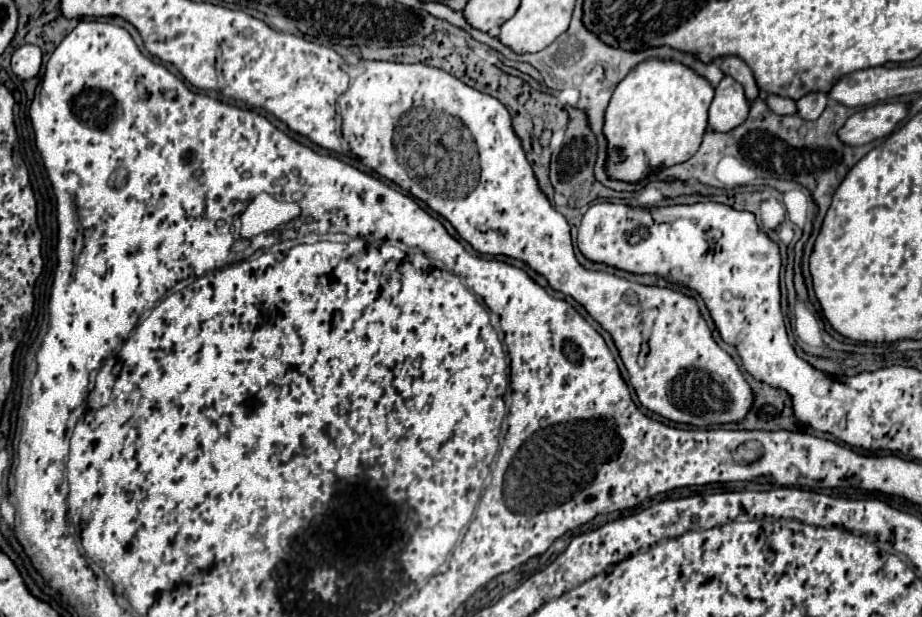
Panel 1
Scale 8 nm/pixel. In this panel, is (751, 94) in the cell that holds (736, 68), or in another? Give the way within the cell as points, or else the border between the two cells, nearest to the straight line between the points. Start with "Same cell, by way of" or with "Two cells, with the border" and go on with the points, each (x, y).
Same cell, by way of (749, 81)

